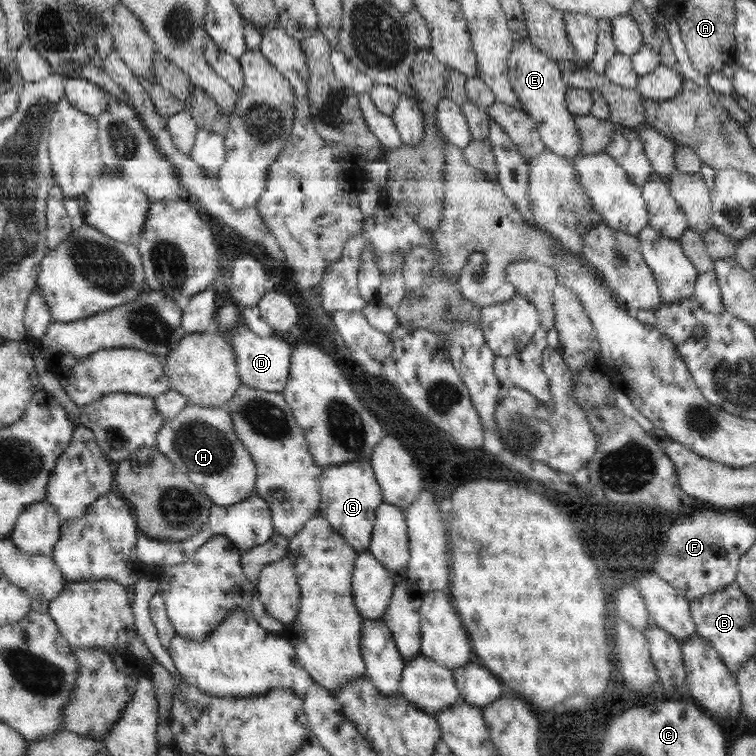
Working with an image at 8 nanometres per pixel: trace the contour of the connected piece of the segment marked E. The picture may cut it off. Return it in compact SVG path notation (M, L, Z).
M528 37L514 40L507 63L513 91L523 110L534 120L546 148L560 157L578 157L581 147L580 133L574 120L575 115L567 110L565 94L569 86L561 75L559 63L538 50Z

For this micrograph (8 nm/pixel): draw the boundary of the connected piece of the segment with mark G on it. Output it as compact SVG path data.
M353 460L322 468L319 476L321 501L319 512L334 530L356 551L368 550L375 521L376 509L383 503L369 460Z

